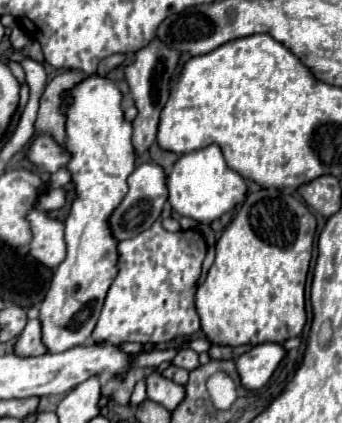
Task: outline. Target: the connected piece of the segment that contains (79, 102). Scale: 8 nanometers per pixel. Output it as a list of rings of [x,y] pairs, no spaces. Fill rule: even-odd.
[[[87,76],[79,84],[75,84],[71,90],[61,94],[61,114],[65,116],[65,130],[67,140],[65,148],[71,154],[71,160],[67,162],[67,170],[71,174],[71,182],[75,184],[75,200],[71,204],[71,212],[65,220],[65,244],[67,244],[67,258],[59,264],[55,270],[55,276],[51,280],[51,288],[41,304],[41,324],[43,324],[43,342],[47,344],[49,352],[53,350],[69,350],[73,346],[81,346],[91,338],[91,332],[97,324],[97,318],[101,314],[101,306],[105,300],[105,294],[115,280],[119,272],[119,240],[113,236],[111,228],[111,214],[125,198],[129,186],[127,178],[135,170],[135,152],[131,146],[131,134],[133,126],[125,120],[121,100],[123,94],[117,88],[117,84],[107,76]]]

